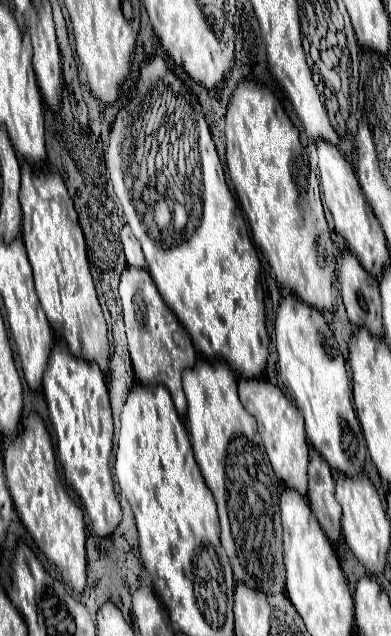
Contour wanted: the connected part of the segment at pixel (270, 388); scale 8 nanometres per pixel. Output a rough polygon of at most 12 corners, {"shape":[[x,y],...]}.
{"shape":[[239,379],[275,475],[307,495],[303,417],[263,379]]}

